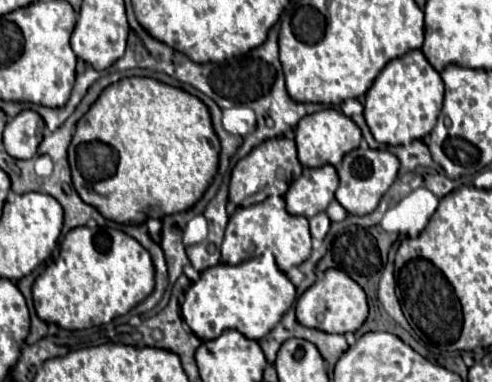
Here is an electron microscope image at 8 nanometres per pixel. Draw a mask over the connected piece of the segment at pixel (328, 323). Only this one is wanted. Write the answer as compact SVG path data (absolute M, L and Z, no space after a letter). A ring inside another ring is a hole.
M339 269L325 271L323 279L315 281L297 299L297 321L309 329L319 329L325 333L347 333L347 331L355 333L365 319L367 319L365 291Z

